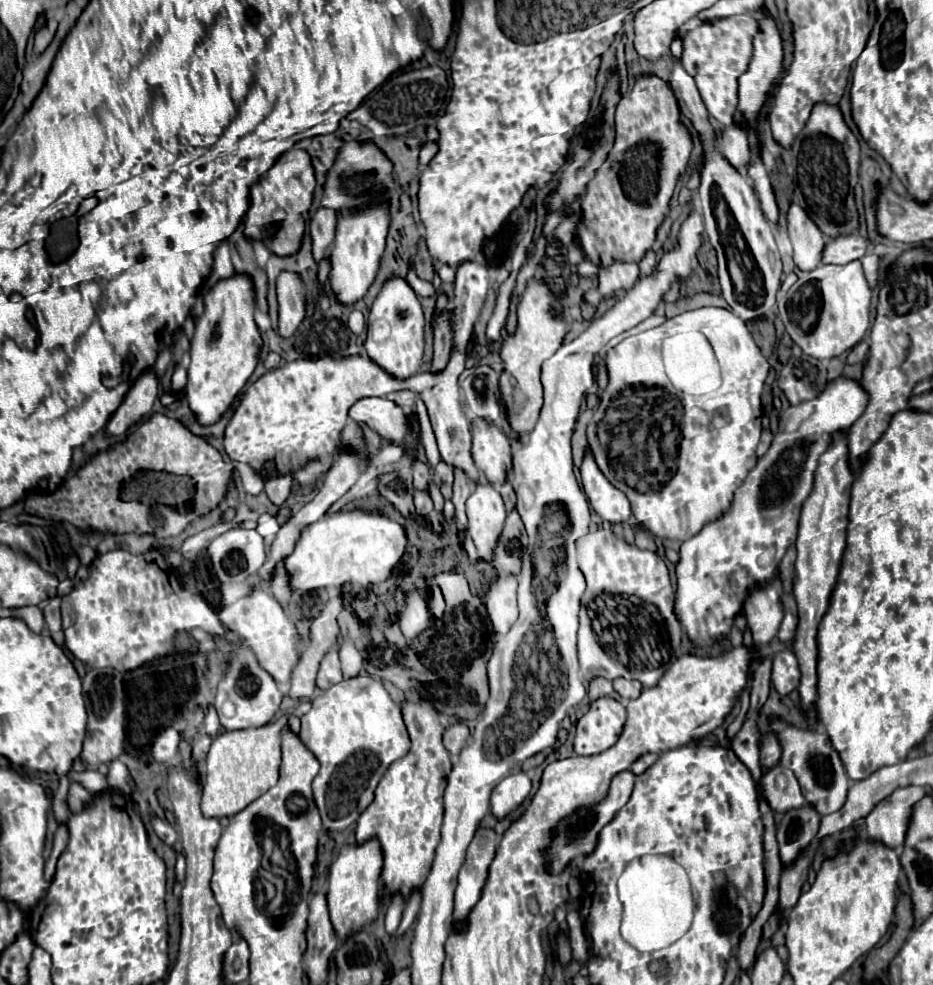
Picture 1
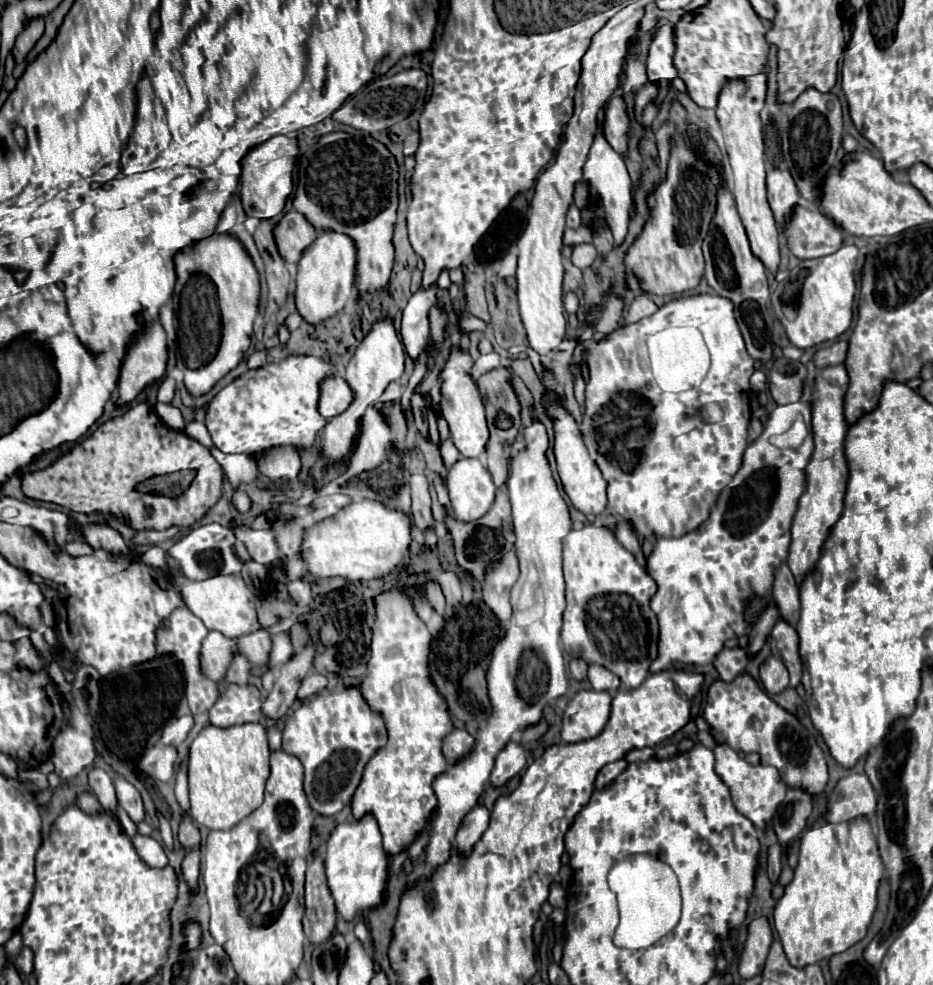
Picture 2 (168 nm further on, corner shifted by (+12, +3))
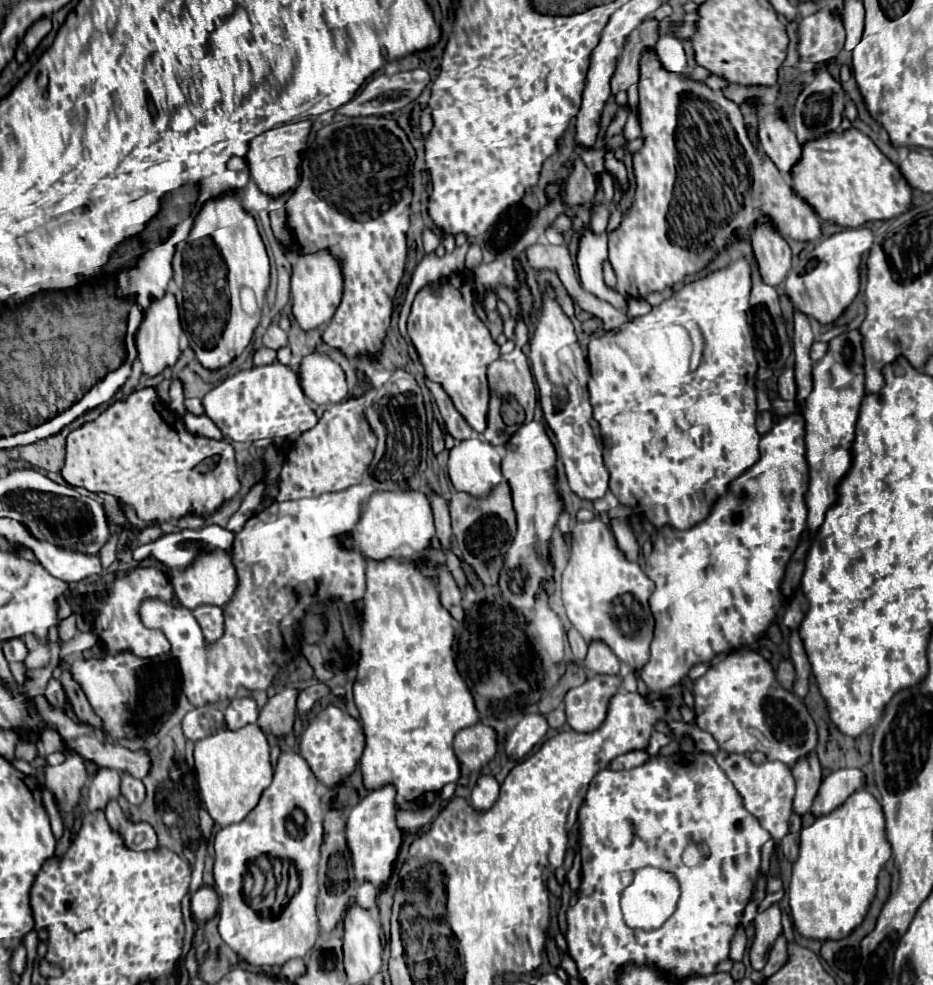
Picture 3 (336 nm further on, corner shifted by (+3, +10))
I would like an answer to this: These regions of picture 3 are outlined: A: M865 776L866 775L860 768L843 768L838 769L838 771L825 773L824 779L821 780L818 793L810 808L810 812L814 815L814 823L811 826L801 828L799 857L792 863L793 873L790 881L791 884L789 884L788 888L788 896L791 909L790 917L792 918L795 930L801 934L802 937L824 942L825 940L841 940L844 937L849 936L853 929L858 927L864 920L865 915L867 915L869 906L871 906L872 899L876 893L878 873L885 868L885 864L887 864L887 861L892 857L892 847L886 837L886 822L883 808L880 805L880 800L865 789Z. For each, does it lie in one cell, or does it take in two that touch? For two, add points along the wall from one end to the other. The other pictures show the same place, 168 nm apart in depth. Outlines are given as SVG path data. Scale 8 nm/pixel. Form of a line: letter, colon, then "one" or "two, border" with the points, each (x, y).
A: two, border (864, 788), (859, 788), (851, 793), (833, 810), (814, 818)

